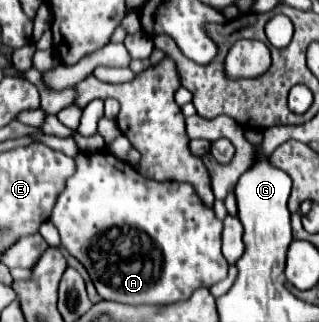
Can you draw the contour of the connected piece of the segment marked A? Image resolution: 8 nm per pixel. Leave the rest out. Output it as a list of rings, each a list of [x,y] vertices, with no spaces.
[[[81,152],[75,158],[75,174],[69,176],[69,180],[65,180],[65,188],[59,192],[57,204],[51,212],[49,222],[55,224],[55,228],[59,230],[61,236],[61,246],[75,256],[85,270],[89,272],[99,296],[103,300],[113,300],[113,302],[121,302],[121,304],[173,304],[173,302],[181,302],[187,300],[195,288],[205,286],[211,288],[215,282],[223,280],[227,276],[227,260],[221,254],[221,230],[223,230],[223,222],[219,222],[215,218],[215,212],[207,206],[203,206],[203,202],[199,200],[199,196],[195,194],[195,190],[189,184],[179,184],[179,182],[157,182],[157,180],[149,180],[143,178],[131,164],[115,158],[111,152],[95,152],[95,154],[87,154]]]

